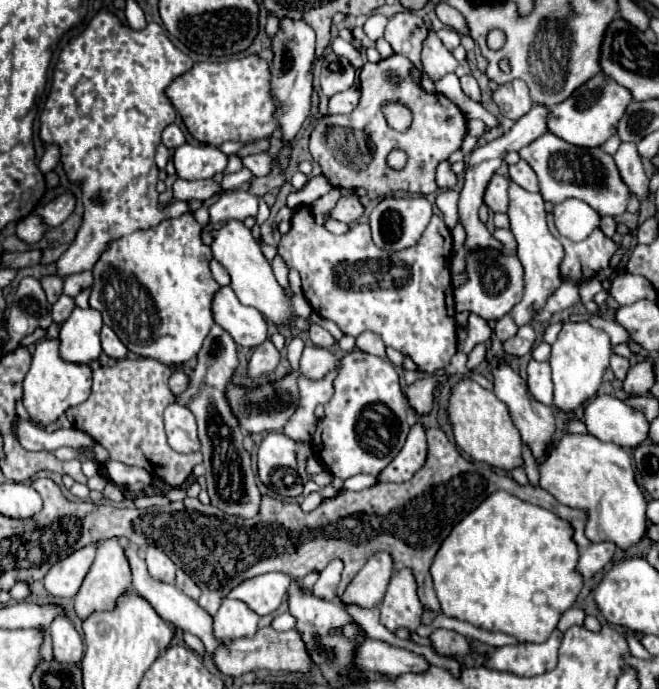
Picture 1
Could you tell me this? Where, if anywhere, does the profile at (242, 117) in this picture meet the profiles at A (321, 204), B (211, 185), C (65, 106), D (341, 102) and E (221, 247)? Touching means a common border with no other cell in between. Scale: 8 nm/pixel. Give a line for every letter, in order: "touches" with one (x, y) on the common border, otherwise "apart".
A: apart
B: apart
C: touches (171, 83)
D: apart
E: apart

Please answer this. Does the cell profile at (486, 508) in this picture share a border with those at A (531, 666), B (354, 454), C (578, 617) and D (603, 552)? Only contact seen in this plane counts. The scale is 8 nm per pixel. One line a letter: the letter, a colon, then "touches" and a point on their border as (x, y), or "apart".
A: touches (540, 642)
B: apart
C: touches (563, 613)
D: touches (576, 566)

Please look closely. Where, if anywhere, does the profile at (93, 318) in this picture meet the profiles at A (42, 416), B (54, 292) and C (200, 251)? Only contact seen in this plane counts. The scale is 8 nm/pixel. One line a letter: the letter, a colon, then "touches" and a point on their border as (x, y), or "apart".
A: touches (66, 359)
B: apart
C: touches (99, 312)

